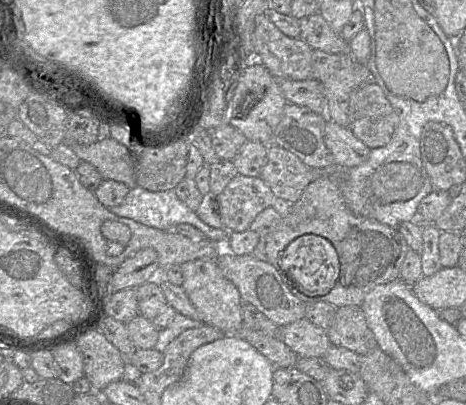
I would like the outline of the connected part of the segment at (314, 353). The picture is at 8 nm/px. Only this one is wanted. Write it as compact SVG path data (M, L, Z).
M305 317L281 327L280 337L298 357L322 357L331 346L327 330Z

